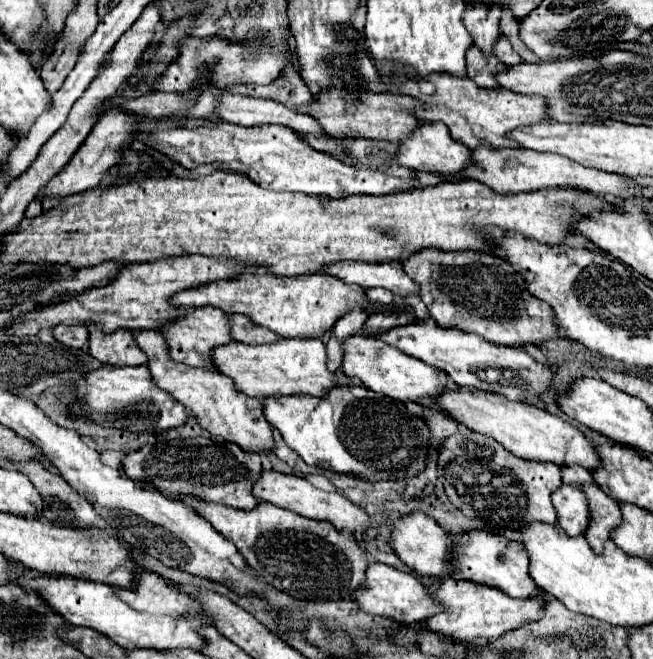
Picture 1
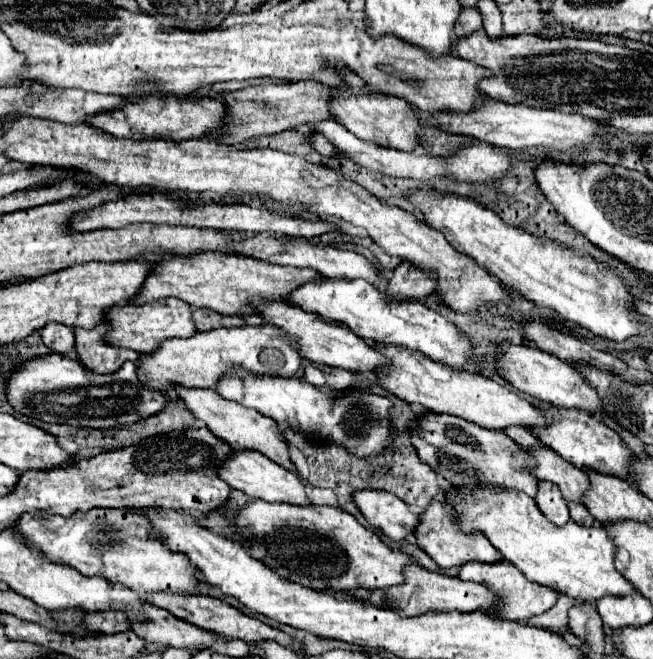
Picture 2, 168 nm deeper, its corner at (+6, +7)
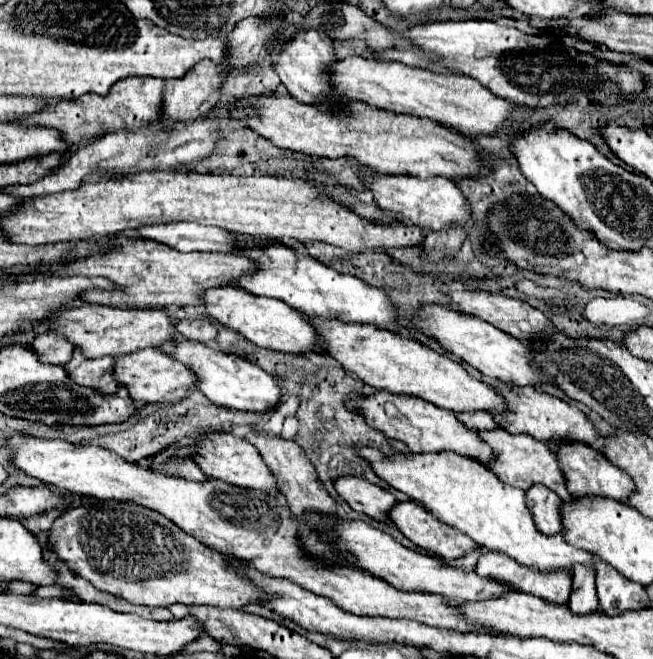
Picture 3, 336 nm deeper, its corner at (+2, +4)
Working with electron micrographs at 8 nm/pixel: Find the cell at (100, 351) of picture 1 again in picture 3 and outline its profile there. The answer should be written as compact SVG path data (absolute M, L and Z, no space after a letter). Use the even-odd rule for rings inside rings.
M76 349L72 353L72 359L64 365L70 379L74 383L90 387L98 393L114 393L118 389L118 383L112 375L114 371L114 359L112 357L98 357L98 359L86 359L82 353Z

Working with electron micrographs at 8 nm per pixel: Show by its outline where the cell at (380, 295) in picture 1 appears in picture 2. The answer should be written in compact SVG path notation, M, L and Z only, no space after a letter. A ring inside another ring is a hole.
M308 363L304 368L303 377L306 382L312 384L313 386L323 386L325 384L325 373Z

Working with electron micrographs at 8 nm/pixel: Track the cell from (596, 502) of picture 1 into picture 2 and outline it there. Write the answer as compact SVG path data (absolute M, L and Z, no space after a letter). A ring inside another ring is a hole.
M528 448L532 456L536 458L534 476L542 480L550 480L560 486L562 496L570 508L570 518L584 528L594 526L594 518L590 516L588 508L582 502L582 496L590 488L588 474L580 468L574 468L574 464L562 460L562 456L554 454L550 448Z

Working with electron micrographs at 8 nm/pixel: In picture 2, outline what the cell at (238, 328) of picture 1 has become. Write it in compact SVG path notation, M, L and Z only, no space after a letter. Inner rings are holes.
M198 308L198 310L194 310L194 324L196 324L198 332L206 332L206 330L214 330L214 328L246 326L246 318L242 318L242 316L222 316L214 310Z

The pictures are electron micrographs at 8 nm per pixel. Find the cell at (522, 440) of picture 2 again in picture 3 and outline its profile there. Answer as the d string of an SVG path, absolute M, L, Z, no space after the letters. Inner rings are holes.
M465 412L456 414L459 421L468 428L478 430L494 430L500 427L488 412Z

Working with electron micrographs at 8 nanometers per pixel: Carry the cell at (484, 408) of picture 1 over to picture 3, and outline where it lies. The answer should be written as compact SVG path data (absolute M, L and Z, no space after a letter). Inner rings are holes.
M310 319L318 327L318 335L326 339L326 355L340 363L348 373L354 373L366 385L384 389L396 395L414 395L434 403L440 409L460 411L492 411L504 409L504 399L482 381L466 373L466 369L422 345L420 341L382 331L380 327L366 327L362 323L342 323L340 319Z

